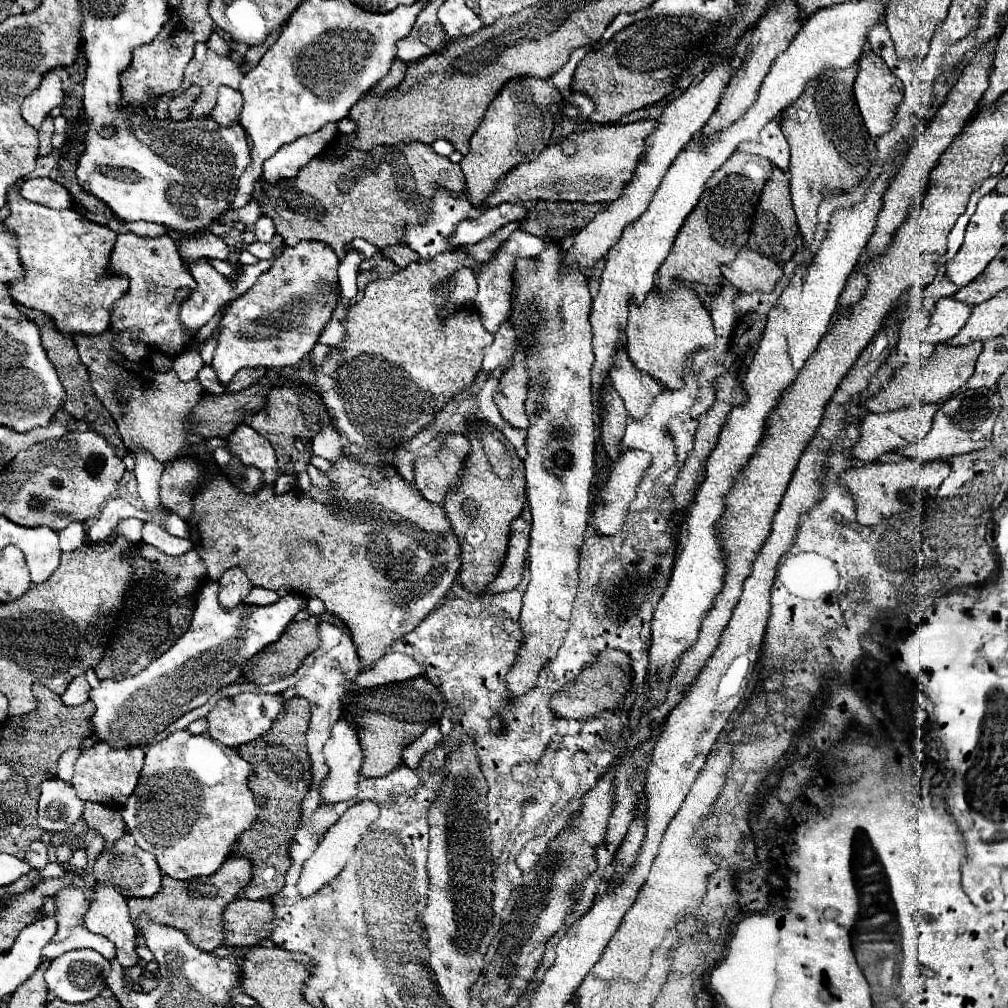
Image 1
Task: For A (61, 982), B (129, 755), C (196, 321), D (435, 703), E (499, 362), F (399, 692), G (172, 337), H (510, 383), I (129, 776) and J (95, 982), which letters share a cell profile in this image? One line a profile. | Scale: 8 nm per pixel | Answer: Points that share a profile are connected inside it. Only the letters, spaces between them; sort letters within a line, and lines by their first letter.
A J
B I
C
D F
E
G
H

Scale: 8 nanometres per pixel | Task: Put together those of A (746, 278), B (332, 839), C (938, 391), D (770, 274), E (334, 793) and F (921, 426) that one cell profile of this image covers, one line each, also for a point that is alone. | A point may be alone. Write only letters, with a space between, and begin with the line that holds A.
A D
B
C
E
F

